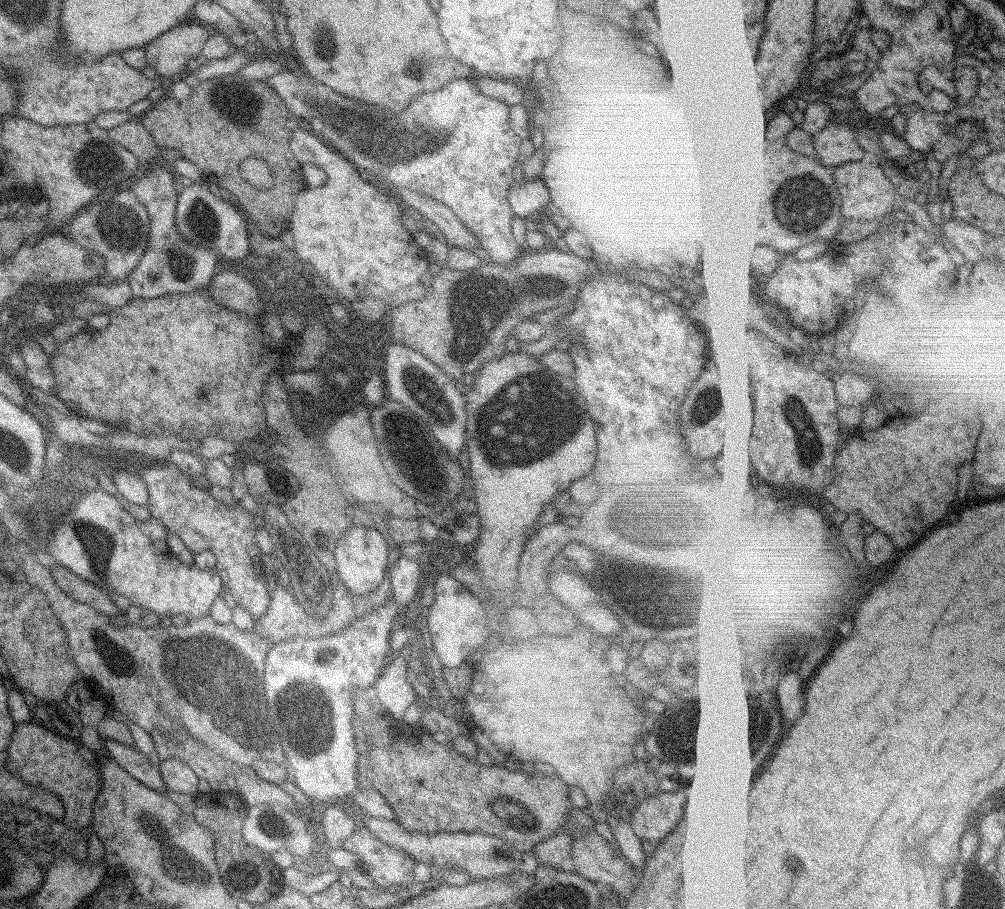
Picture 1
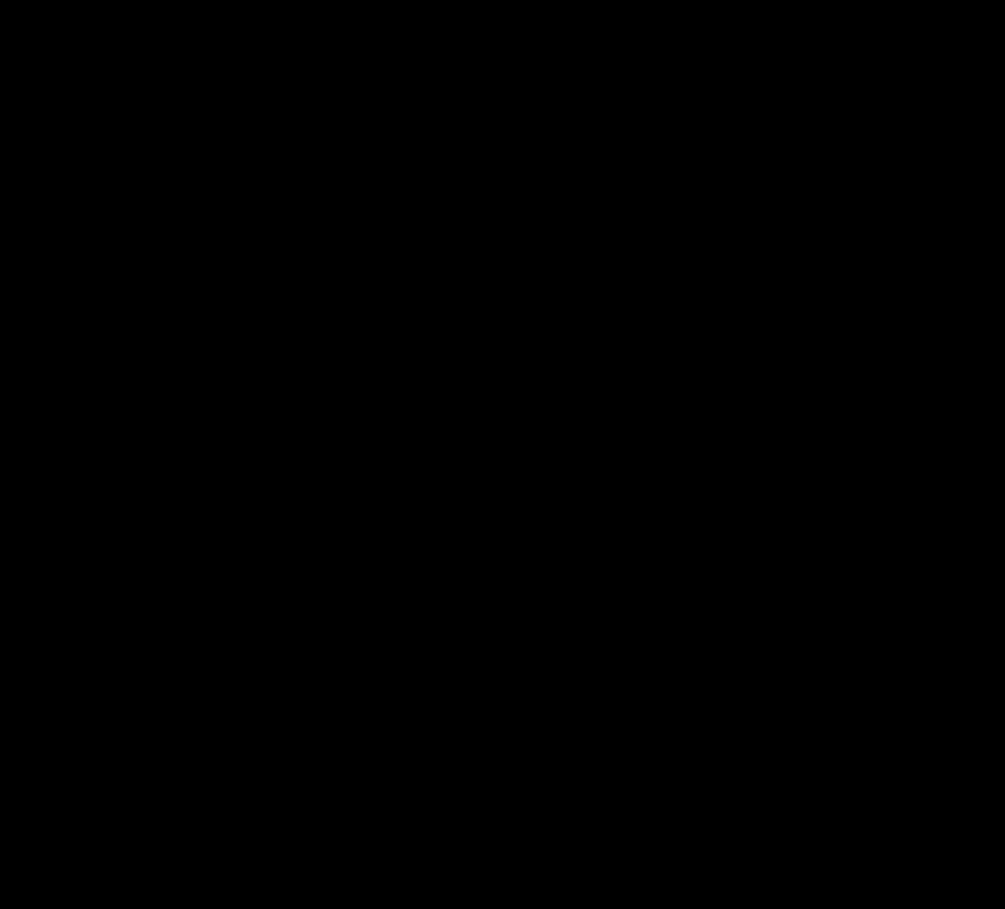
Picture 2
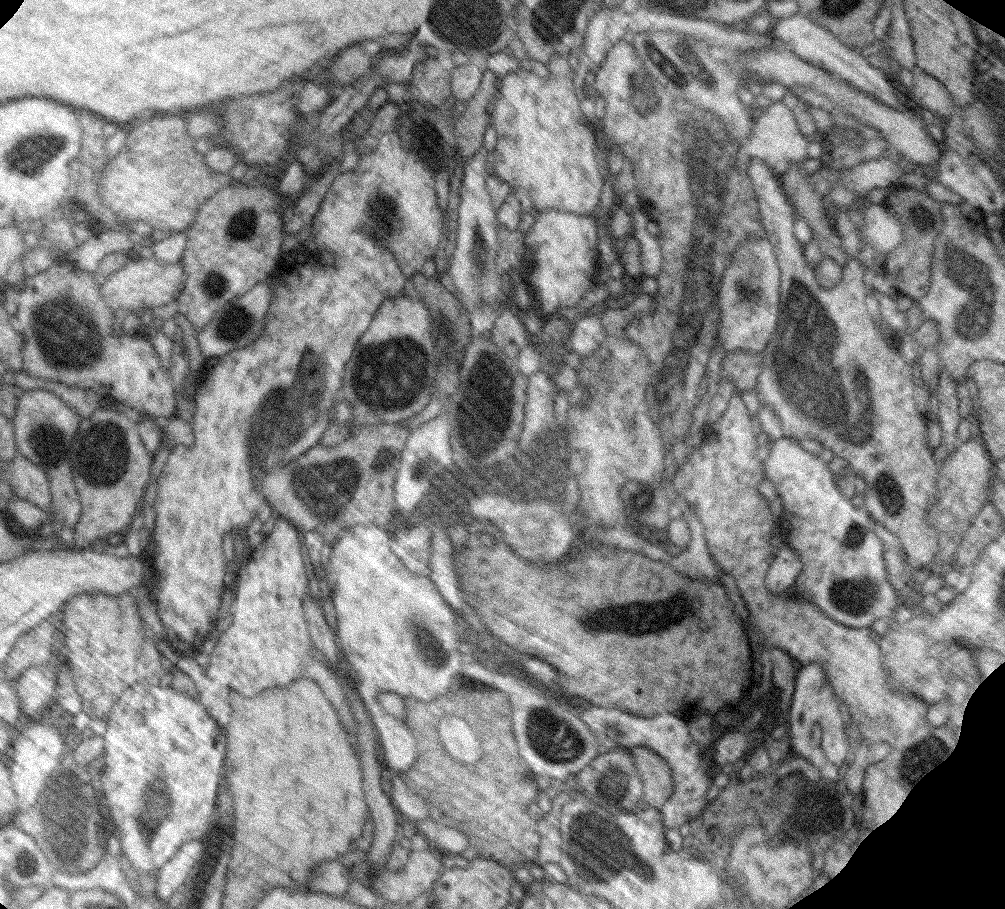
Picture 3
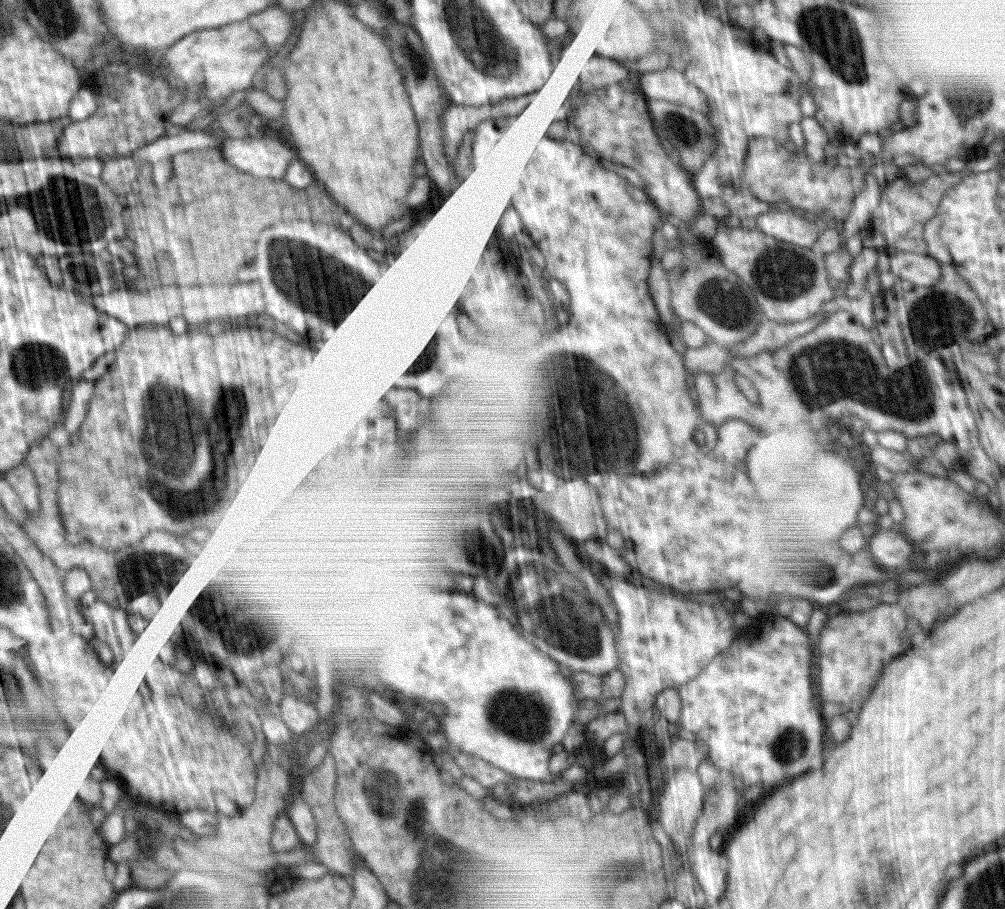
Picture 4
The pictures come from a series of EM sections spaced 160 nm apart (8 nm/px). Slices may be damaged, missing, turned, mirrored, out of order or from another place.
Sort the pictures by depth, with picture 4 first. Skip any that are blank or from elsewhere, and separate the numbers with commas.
4, 3, 1

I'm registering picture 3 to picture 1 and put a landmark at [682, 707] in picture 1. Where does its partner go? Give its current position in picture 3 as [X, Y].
[466, 46]

